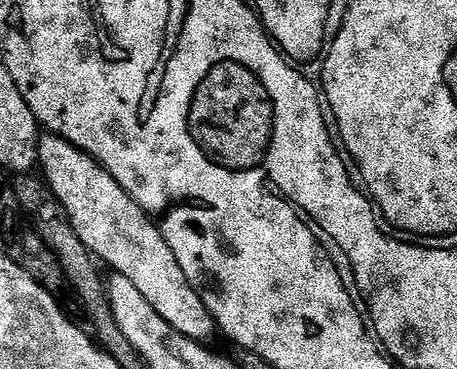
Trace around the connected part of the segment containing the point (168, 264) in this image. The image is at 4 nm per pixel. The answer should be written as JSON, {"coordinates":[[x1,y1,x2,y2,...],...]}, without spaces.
{"coordinates":[[45,132,40,135,37,161,49,190,61,201,79,240,83,240,90,254,102,263,105,261,112,273,127,276,127,280,143,292,143,300,147,300,175,332,193,342,208,343,208,338,215,334,211,312,207,312,203,300,195,288,191,288,187,276,183,276,183,268,179,268,175,252,167,248,167,240,163,240,158,223,147,217,145,210,133,202,129,193,98,166,94,158,58,134]]}

